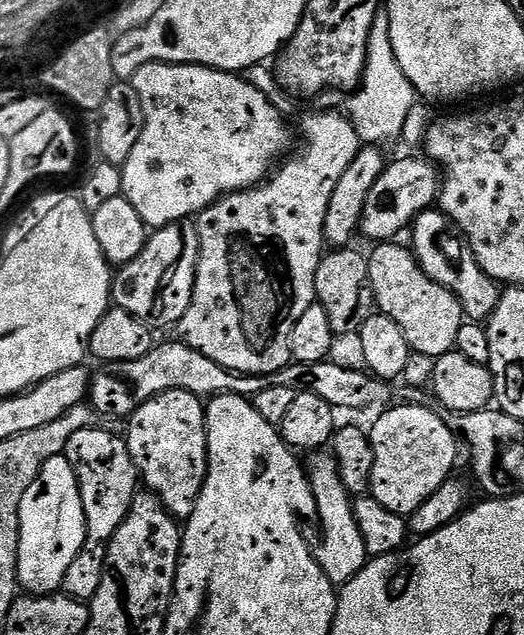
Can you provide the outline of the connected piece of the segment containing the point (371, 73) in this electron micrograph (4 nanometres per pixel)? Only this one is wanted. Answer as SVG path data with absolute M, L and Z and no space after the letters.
M377 23L372 27L367 44L367 65L363 68L363 79L359 88L350 94L345 116L353 123L360 142L367 147L387 147L403 133L411 112L415 109L417 94L413 83L405 79L405 71L393 55L393 43L389 39L386 24Z

